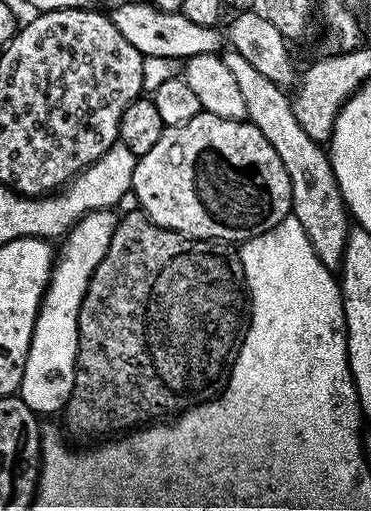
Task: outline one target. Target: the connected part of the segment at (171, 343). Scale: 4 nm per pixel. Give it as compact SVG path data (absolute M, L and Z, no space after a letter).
M133 210L119 218L116 229L112 233L112 245L108 245L108 253L104 253L104 261L100 261L100 265L96 265L96 273L92 273L92 281L88 285L88 289L84 293L84 301L80 305L74 384L64 408L67 429L75 431L78 435L110 437L115 434L114 427L130 429L135 425L145 424L147 421L158 421L163 417L181 413L187 407L195 407L198 403L207 403L225 387L226 378L230 376L232 365L236 361L239 349L242 348L242 339L246 336L248 292L241 254L228 243L213 239L193 239L187 235L181 235L179 231L170 231L167 227L153 223L146 216L145 211Z

